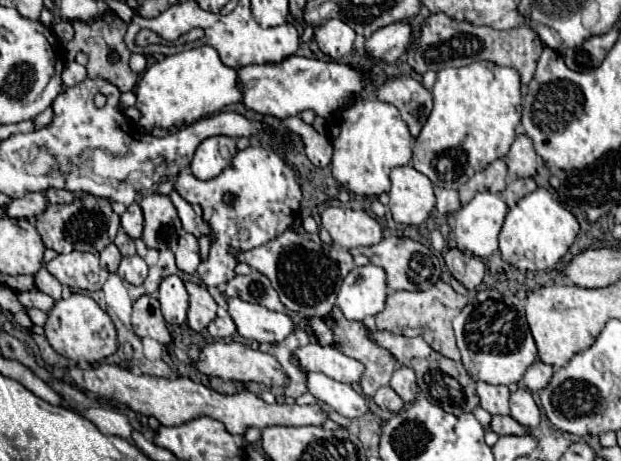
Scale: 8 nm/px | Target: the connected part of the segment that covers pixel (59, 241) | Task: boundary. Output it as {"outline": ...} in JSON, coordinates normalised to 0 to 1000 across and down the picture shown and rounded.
{"outline":[[[132,419],[110,445],[81,445],[68,466],[58,471],[58,497],[77,540],[90,549],[113,549],[113,544],[142,544],[161,549],[171,531],[177,531],[187,514],[193,492],[193,471],[180,458],[174,432],[158,432],[151,423]]]}

